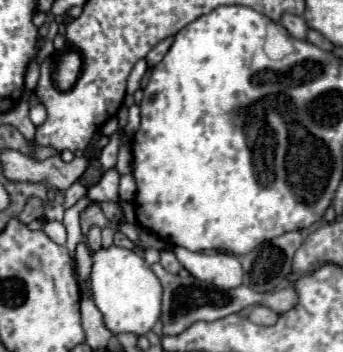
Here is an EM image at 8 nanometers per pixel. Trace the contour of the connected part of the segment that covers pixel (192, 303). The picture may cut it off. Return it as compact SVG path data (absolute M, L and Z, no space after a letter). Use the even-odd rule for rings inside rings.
M152 264L150 270L156 274L156 278L160 278L160 284L164 290L162 292L162 324L164 324L162 334L180 334L182 330L186 330L190 324L198 320L212 322L254 304L264 304L270 310L276 310L278 314L290 310L296 304L296 292L290 286L276 290L272 294L256 294L256 290L248 290L248 286L238 286L232 290L218 290L212 284L206 284L194 276L182 278L178 274L170 274L160 264Z

